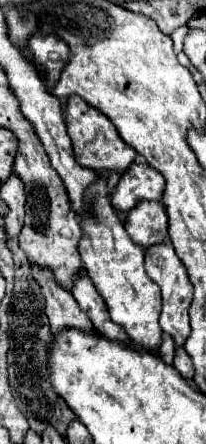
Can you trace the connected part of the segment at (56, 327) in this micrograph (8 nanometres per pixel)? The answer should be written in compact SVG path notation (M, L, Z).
M29 261L29 267L31 267L33 279L37 281L37 285L41 287L41 293L45 297L45 315L49 317L51 333L59 333L67 327L91 331L93 325L91 325L89 317L79 309L71 291L65 291L57 283L51 269L43 269L31 261Z

